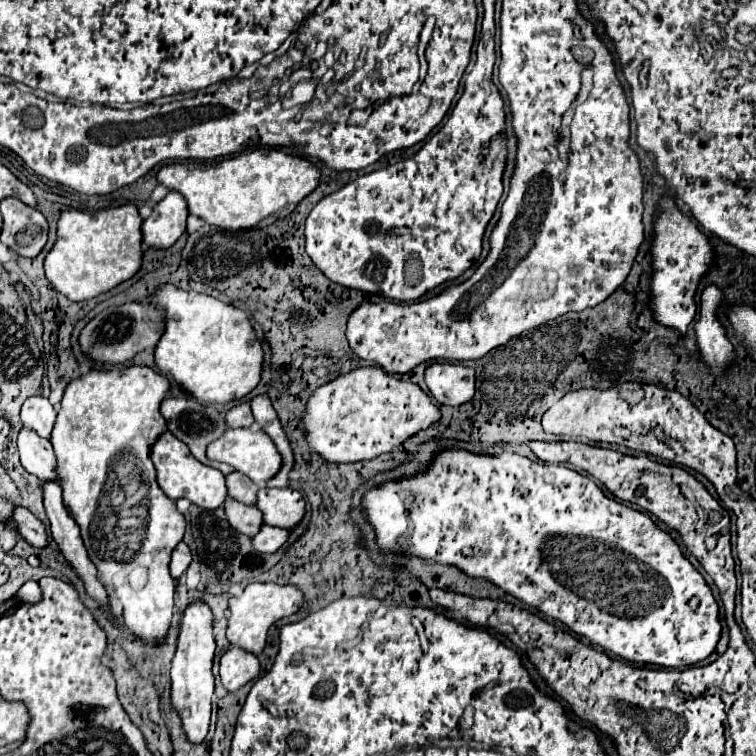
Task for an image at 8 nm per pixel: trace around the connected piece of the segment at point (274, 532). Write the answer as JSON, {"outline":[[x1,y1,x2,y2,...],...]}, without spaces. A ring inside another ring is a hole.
{"outline":[[262,525,260,533,256,537,252,537,252,545,260,553,276,553,288,541,288,537,290,537,290,531,286,531,286,529]]}

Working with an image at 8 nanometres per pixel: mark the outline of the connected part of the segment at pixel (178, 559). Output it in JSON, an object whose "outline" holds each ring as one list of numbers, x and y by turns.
{"outline":[[182,541,176,545,176,549,172,551,172,561,170,561,170,575,174,579,180,579,180,575,188,569,192,561,192,553,190,553,190,547]]}

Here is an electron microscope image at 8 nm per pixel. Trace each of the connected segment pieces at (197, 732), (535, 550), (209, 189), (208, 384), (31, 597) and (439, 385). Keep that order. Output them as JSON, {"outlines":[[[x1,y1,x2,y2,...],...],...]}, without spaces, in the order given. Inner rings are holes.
{"outlines":[[[194,601,188,605,182,617,182,631,178,639,178,649,172,659,172,705,182,717,184,731,190,743,202,743,208,733,212,693,214,693,214,633,212,633,212,611,206,603]],[[464,449,456,451,440,451,436,455,434,463,422,471,420,475,412,479,402,479,396,483,388,483,384,487,370,489,364,499,364,513,370,519,370,523,376,529,376,541,384,551,400,551,404,549,410,555,432,559,436,563,454,565,462,569,466,575,480,577,486,581,492,581,500,589,504,589,508,595,536,607,540,613,544,613,548,619,556,619,564,623,568,629,572,629,578,635,584,635,590,639,592,645,612,651,612,655,622,657,624,661,632,663,650,663,660,667,688,667,698,661,704,661,708,655,714,653,718,639,720,639,720,615,718,615,718,603,706,585,704,577,694,569,694,565,682,555,676,541,662,529,656,527,656,523,642,511,636,511,628,505,622,505,614,499,608,499,602,489,594,483,590,475,580,475,564,465,556,463,536,463,526,457,520,457,516,453,502,453,500,457,488,457,488,455,474,455]],[[264,147,254,149,250,153,230,157,230,159,224,159,224,161,218,161,218,163,172,163,172,165,164,165,156,175,158,183,184,195,184,199,188,201,190,213,198,215,208,225,216,225,216,227,222,227,228,231,254,229,254,227,266,225,274,219,288,217,296,209,296,205,320,185,320,177,322,177,320,169,312,161,308,161,306,157,296,157,296,155,288,155,284,151,278,151,278,149,264,149]],[[162,285,154,301,166,311,166,331,154,351,156,365,170,373,182,389,198,401,230,403,246,397,260,383,264,351,244,311,174,285]],[[27,581,16,594,16,598,22,602,35,604,42,599,41,589,36,581]],[[434,363,426,369,426,385,438,405,462,405,474,397,474,369,460,363]]]}

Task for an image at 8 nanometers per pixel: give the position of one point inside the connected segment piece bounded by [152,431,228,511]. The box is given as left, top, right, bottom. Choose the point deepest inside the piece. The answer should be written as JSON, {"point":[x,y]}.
{"point":[180,475]}

